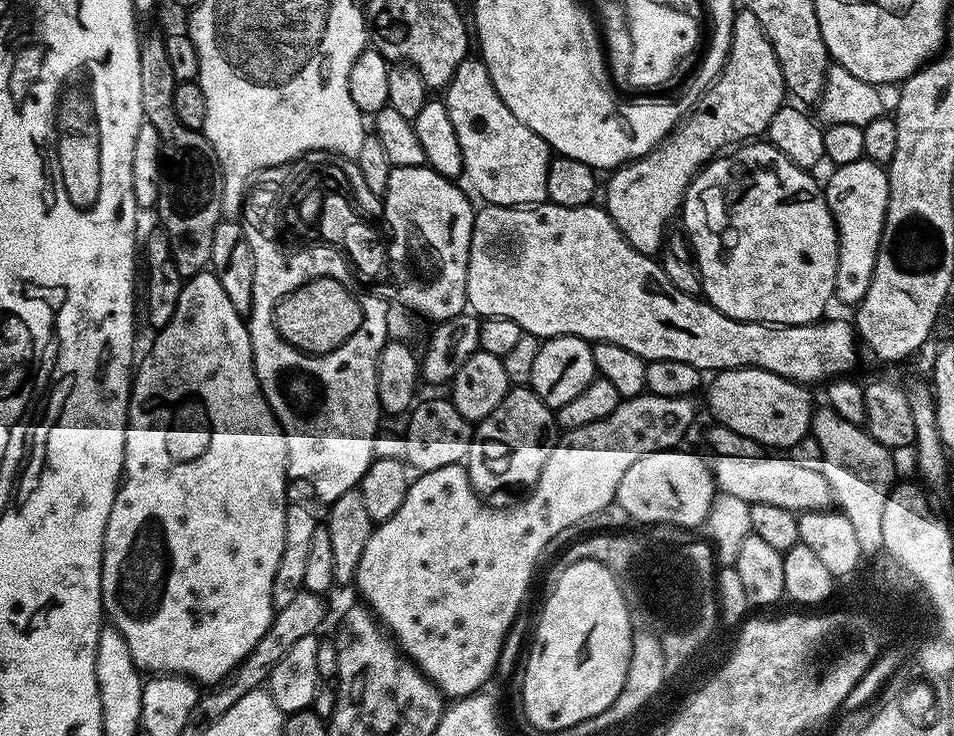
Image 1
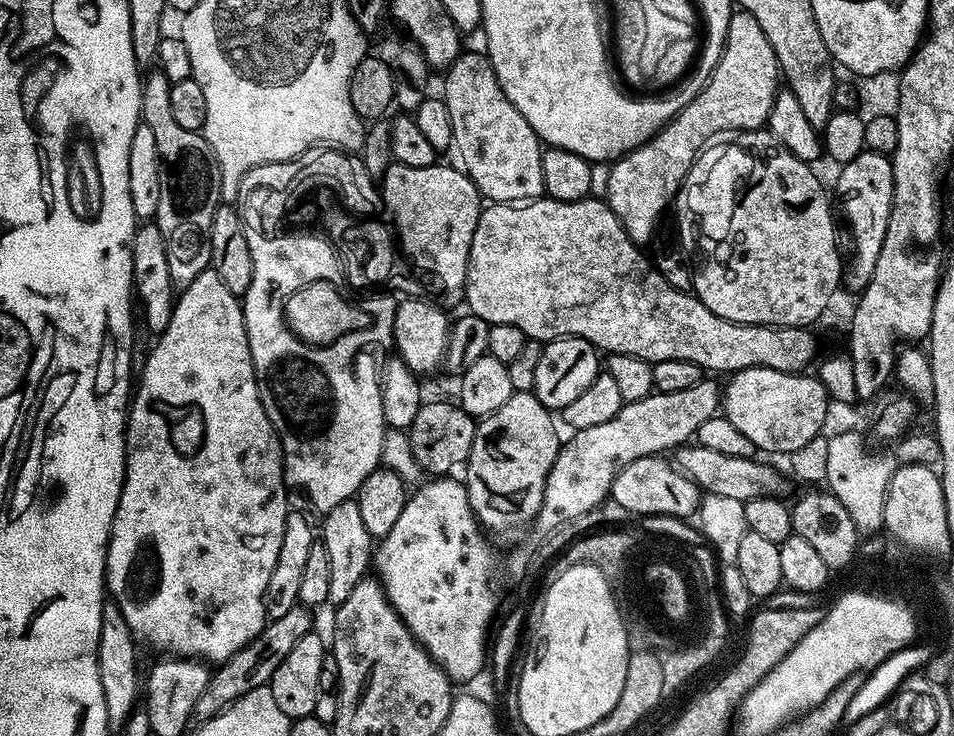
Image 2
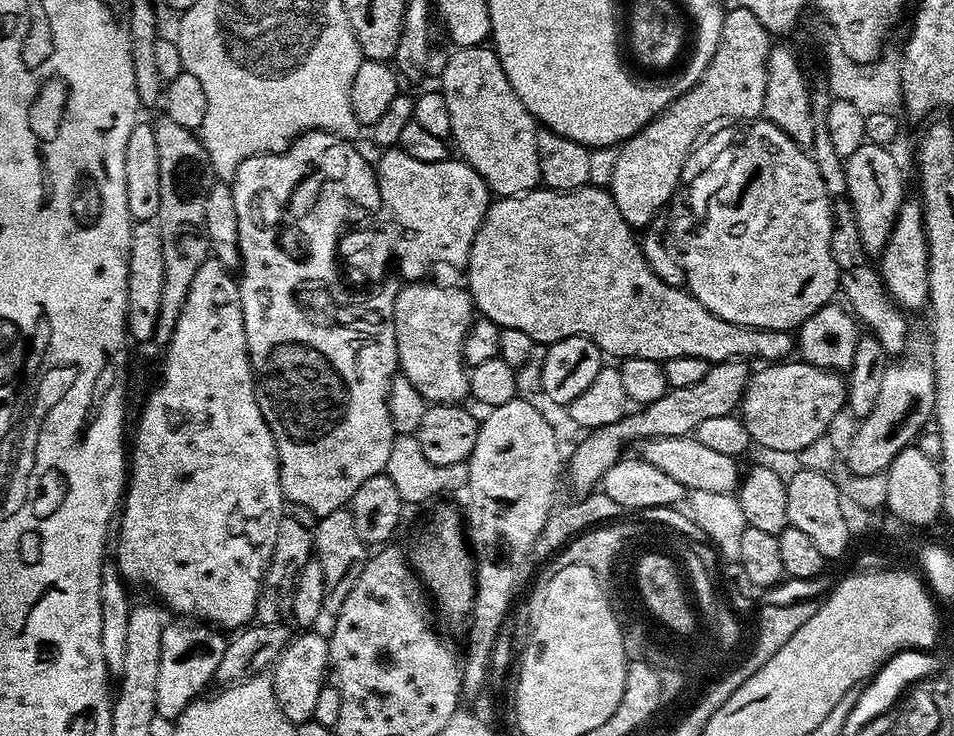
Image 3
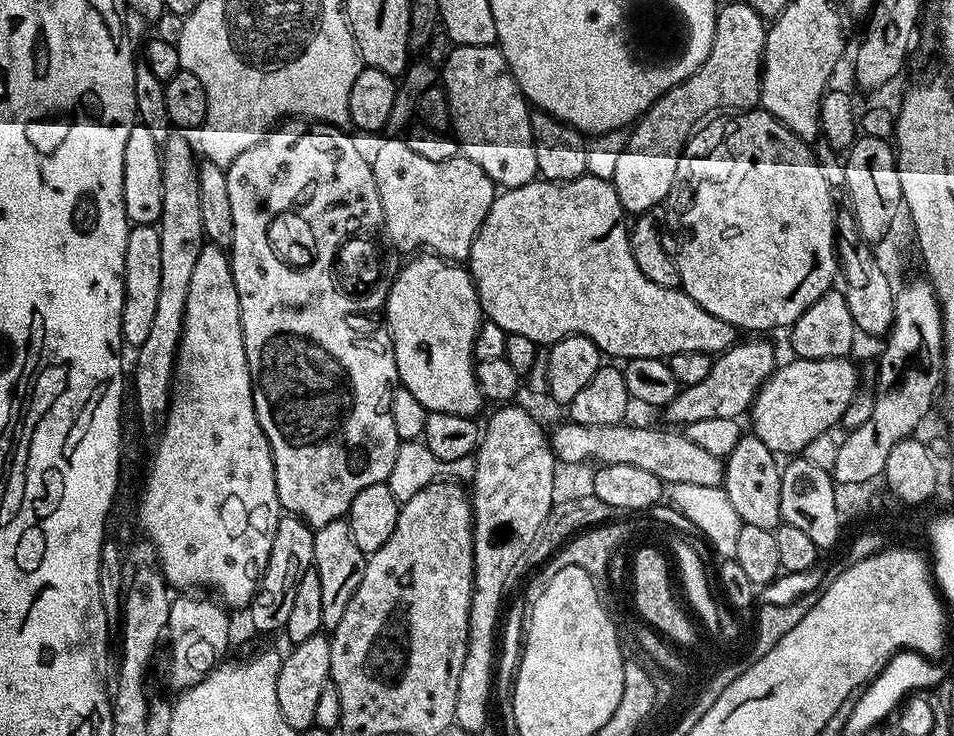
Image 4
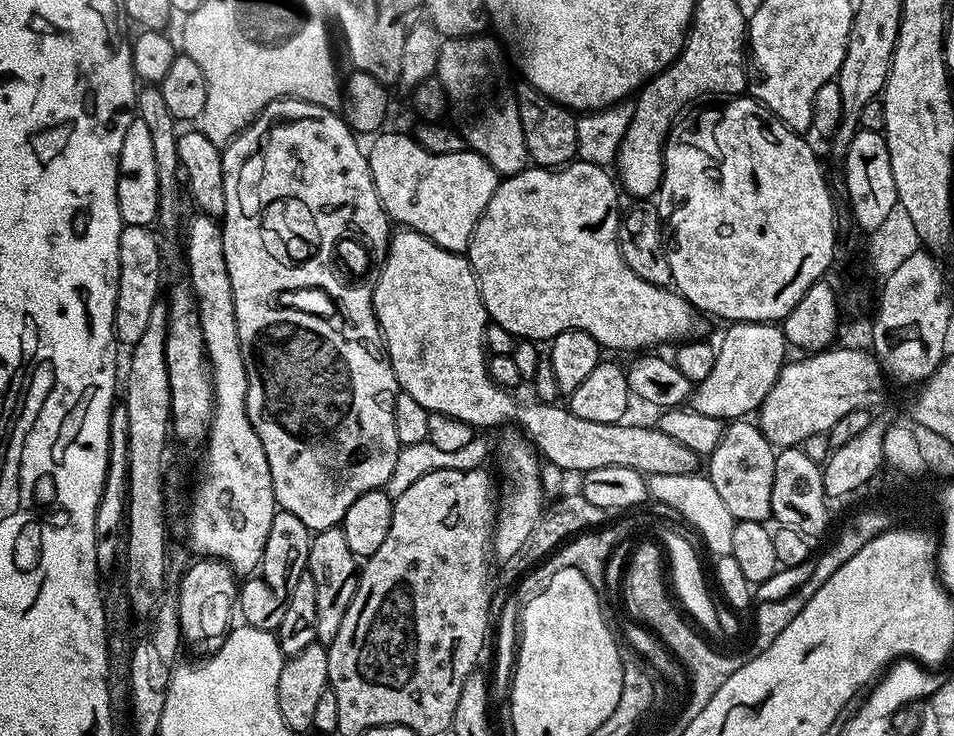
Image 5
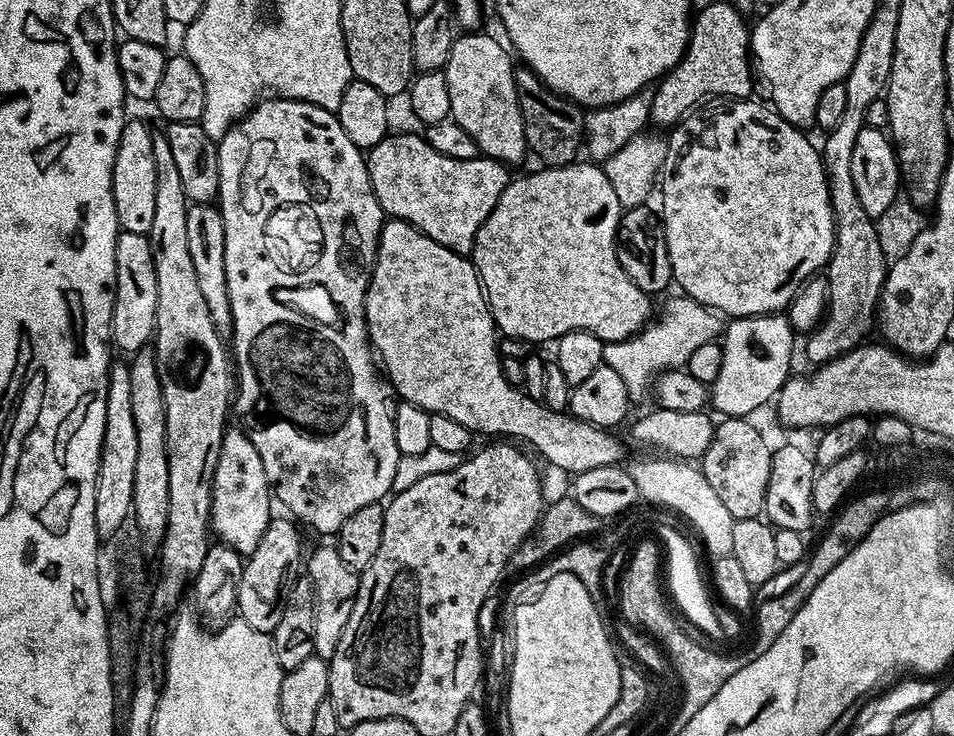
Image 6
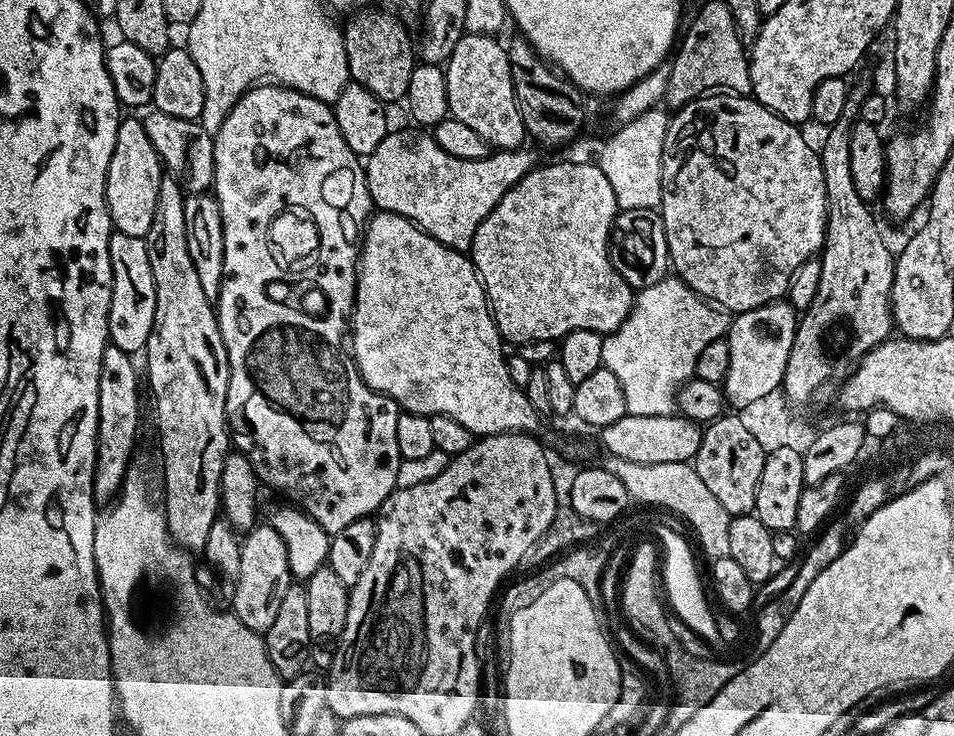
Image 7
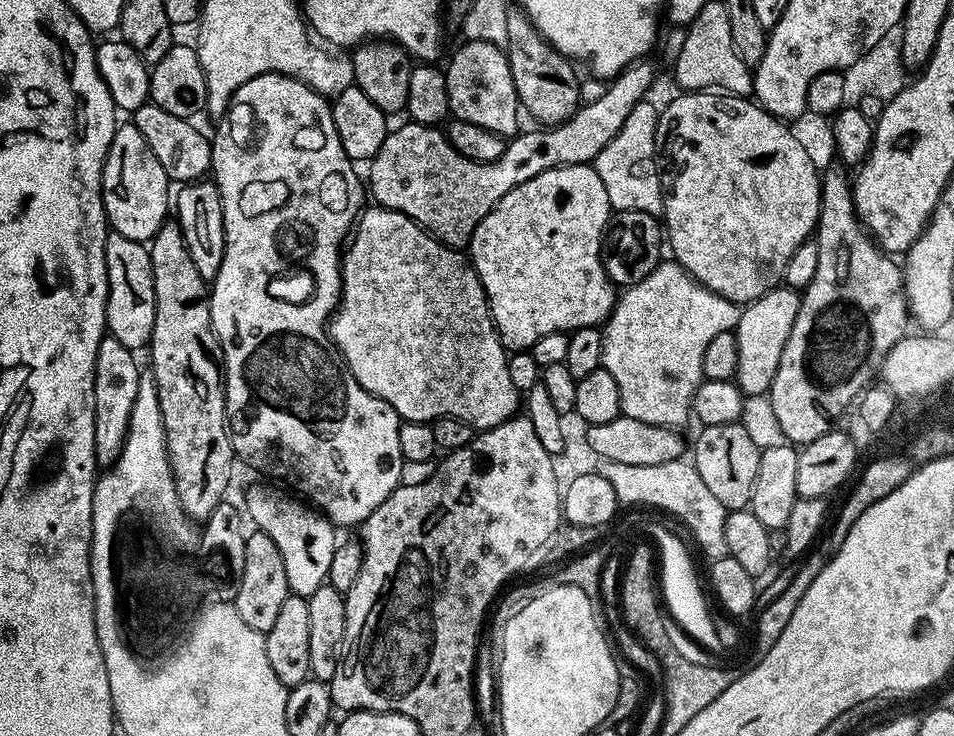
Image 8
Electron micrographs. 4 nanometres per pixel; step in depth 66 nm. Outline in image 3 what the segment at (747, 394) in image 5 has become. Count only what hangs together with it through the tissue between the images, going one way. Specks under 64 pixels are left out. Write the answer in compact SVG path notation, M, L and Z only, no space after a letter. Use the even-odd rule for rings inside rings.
M725 360L723 364L713 364L709 367L706 378L702 378L702 382L698 382L695 386L682 386L668 391L662 398L658 398L658 402L650 402L643 405L639 410L629 411L627 416L623 416L618 422L614 422L610 426L602 426L601 428L589 431L588 436L576 449L572 452L572 457L566 460L566 476L572 479L572 484L576 488L584 488L580 490L592 490L603 481L606 470L610 470L610 466L614 466L625 455L624 447L627 444L635 445L641 440L652 440L656 436L691 436L695 433L698 426L702 426L702 422L707 422L709 418L719 418L721 414L727 416L733 415L739 409L740 400L744 397L744 388L748 384L750 368L743 360Z

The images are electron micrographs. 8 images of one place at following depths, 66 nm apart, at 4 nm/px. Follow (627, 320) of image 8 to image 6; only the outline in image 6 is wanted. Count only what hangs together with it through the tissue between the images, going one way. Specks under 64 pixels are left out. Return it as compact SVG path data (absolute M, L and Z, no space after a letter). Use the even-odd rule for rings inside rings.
M675 295L661 308L659 305L658 311L639 332L625 340L605 343L604 363L618 373L622 382L626 382L629 401L636 402L647 392L649 395L657 376L669 372L671 368L684 368L690 354L694 354L698 346L706 346L706 342L716 340L721 335L722 320L713 309L691 300L689 296Z

